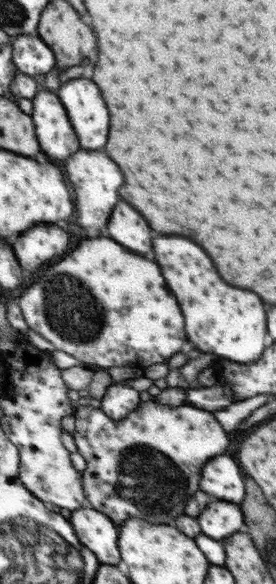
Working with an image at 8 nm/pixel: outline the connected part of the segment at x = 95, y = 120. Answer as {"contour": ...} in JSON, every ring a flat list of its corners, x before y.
{"contour":[[78,78,60,90,60,98,68,106,68,112,80,138,88,150,102,150,110,142,110,110,100,86,90,78]]}

